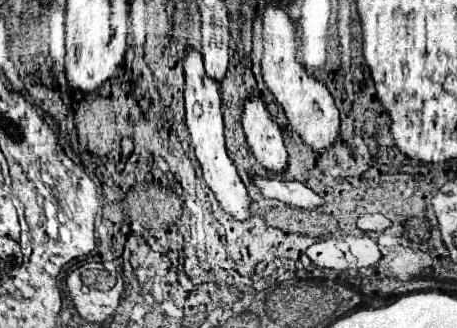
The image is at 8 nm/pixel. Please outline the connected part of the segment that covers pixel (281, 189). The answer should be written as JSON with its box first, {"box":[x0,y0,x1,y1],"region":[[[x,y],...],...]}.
{"box":[254,177,326,209],"region":[[[254,177],[254,183],[264,197],[278,199],[290,207],[318,209],[318,207],[326,205],[326,201],[320,195],[316,195],[312,189],[308,189],[306,185],[296,183],[296,181],[278,181],[278,179],[270,181],[270,179],[262,179],[262,177]]]}

